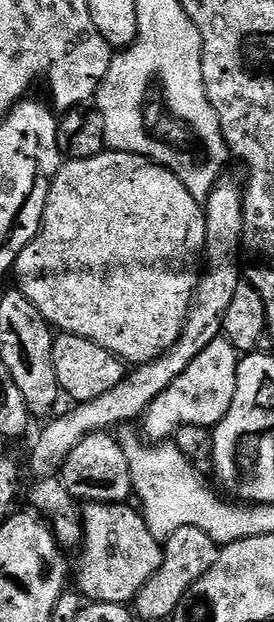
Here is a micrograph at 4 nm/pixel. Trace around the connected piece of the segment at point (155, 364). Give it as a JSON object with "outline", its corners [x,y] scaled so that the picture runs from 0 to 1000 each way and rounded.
{"outline":[[[807,291],[766,307],[763,318],[745,318],[748,397],[741,402],[741,432],[748,426],[748,441],[741,437],[730,441],[719,466],[704,471],[704,490],[690,495],[690,505],[682,506],[675,524],[653,539],[653,545],[580,577],[566,577],[533,587],[474,592],[460,598],[449,616],[434,616],[412,627],[391,629],[380,635],[361,635],[361,641],[332,641],[328,645],[270,650],[263,654],[252,654],[266,658],[245,659],[226,670],[197,669],[175,678],[182,683],[139,699],[135,711],[124,712],[120,723],[106,728],[106,754],[124,760],[124,768],[146,770],[157,767],[212,765],[230,751],[230,744],[245,738],[245,732],[259,732],[259,725],[274,725],[274,719],[288,719],[288,712],[318,699],[412,693],[423,691],[423,683],[442,682],[449,677],[485,677],[496,670],[504,675],[526,666],[529,659],[544,656],[544,650],[584,632],[609,629],[609,622],[624,622],[624,616],[639,616],[639,609],[653,609],[653,603],[668,603],[668,596],[682,596],[682,590],[697,590],[701,580],[766,551],[785,551],[785,545],[810,540],[807,527],[814,526],[814,513],[828,506],[828,494],[843,489],[843,481],[858,474],[861,463],[887,455],[887,415],[880,412],[880,379],[887,378],[883,315],[887,304],[869,293],[861,297],[850,291]]]}

